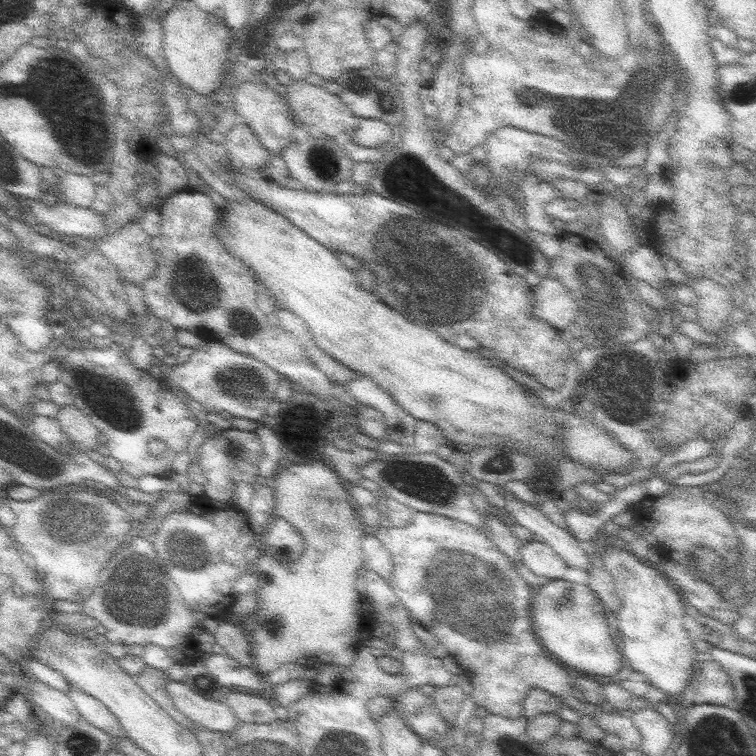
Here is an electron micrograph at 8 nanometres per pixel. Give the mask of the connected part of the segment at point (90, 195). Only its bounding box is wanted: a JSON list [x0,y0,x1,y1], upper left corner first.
[59,174,97,208]

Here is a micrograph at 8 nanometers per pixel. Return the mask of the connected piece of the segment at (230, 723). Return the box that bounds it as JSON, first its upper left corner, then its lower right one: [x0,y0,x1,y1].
[167,682,239,734]

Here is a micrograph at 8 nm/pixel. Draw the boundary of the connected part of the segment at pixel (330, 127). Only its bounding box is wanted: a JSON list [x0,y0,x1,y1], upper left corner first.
[283,80,359,138]

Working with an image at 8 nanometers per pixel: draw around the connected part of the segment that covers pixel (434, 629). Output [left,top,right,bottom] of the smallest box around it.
[381,512,641,752]

